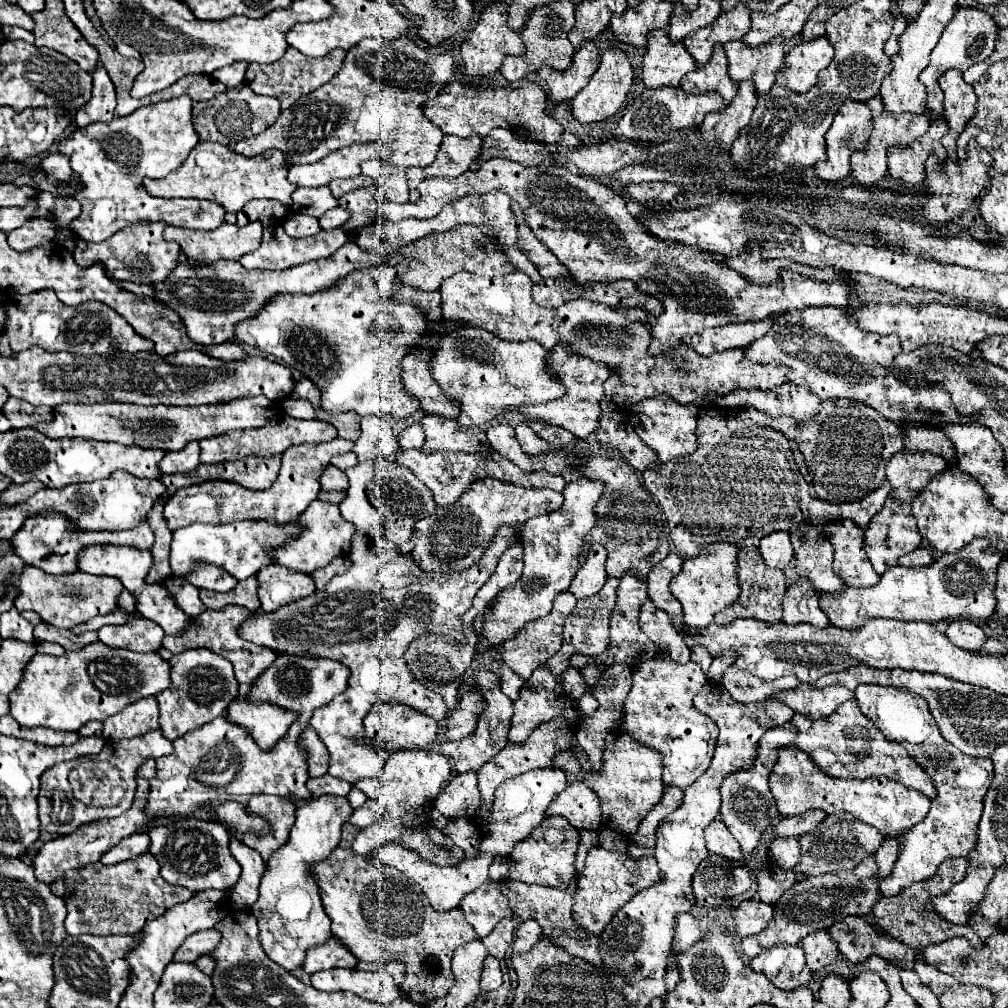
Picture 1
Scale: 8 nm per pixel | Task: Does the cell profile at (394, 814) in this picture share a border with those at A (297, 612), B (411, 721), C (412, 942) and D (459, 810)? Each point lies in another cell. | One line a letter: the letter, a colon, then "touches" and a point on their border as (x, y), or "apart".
A: touches (382, 768)
B: touches (416, 749)
C: touches (352, 844)
D: touches (439, 793)

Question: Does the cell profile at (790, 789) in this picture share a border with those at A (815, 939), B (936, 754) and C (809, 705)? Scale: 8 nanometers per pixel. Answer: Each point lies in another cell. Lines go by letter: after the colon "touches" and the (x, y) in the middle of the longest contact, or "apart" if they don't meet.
A: apart
B: touches (917, 823)
C: apart

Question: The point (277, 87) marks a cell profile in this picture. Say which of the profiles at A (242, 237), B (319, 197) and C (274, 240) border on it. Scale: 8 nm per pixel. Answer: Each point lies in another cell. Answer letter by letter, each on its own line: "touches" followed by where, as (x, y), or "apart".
A: apart
B: apart
C: apart

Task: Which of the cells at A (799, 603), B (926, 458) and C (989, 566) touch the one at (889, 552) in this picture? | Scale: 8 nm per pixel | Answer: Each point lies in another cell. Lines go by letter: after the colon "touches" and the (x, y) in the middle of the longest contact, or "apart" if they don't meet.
A: apart
B: touches (906, 486)
C: touches (888, 568)

